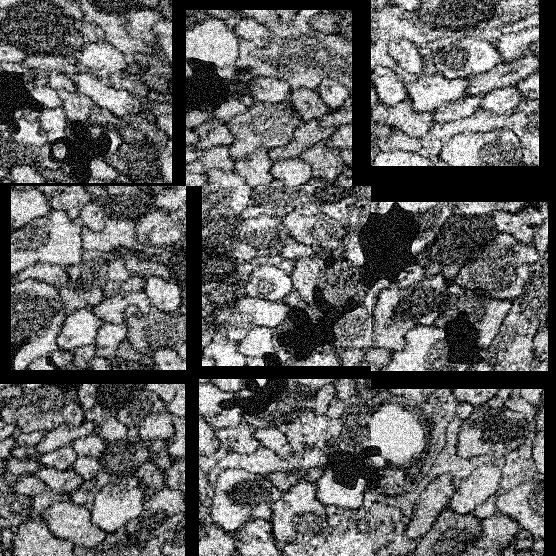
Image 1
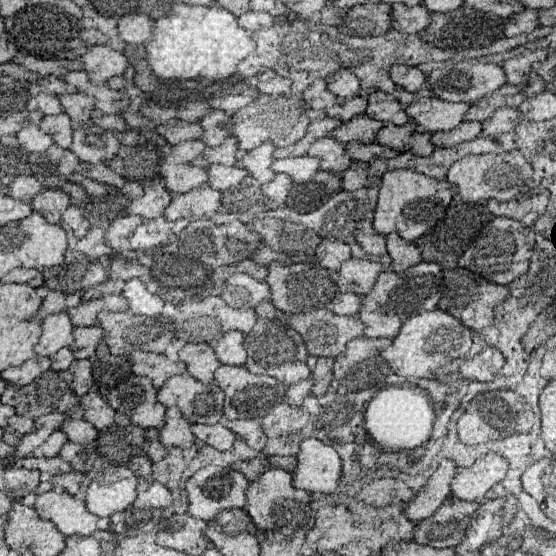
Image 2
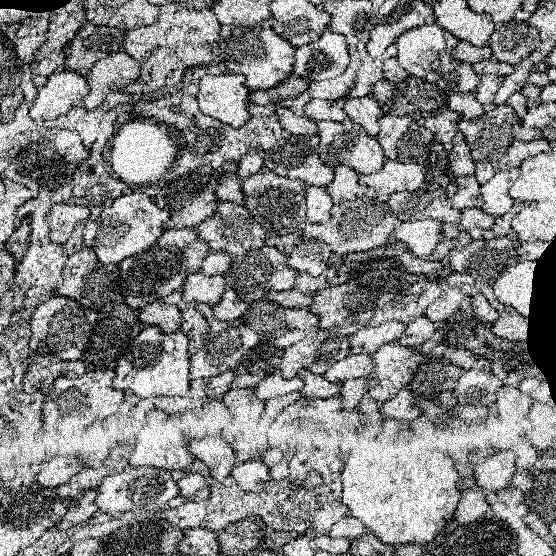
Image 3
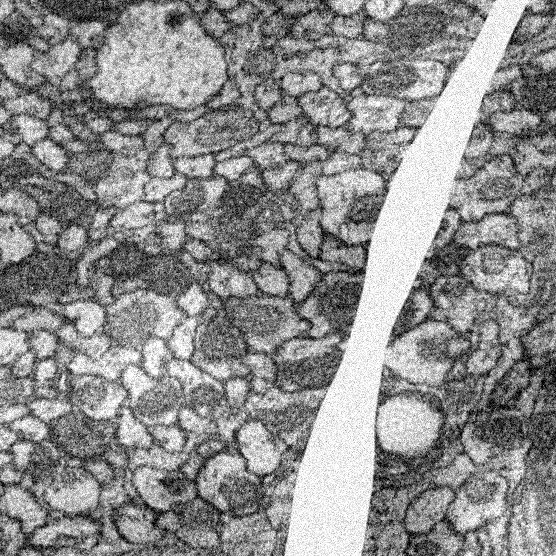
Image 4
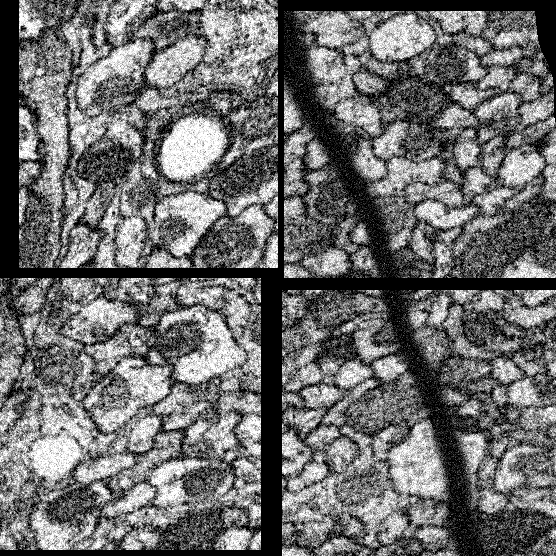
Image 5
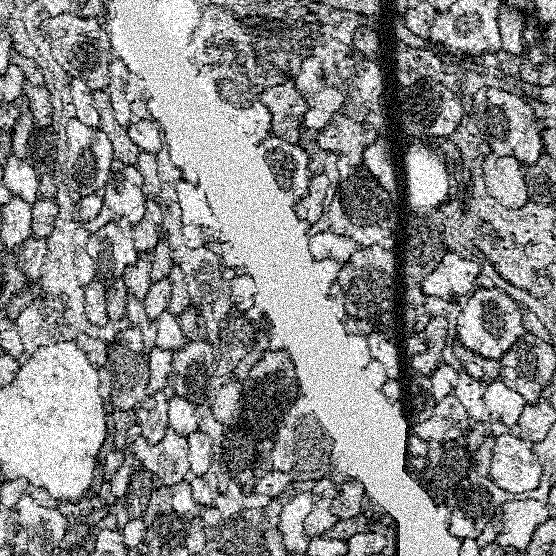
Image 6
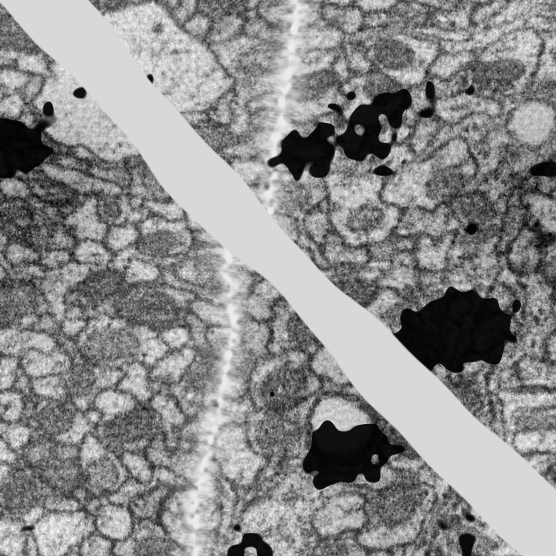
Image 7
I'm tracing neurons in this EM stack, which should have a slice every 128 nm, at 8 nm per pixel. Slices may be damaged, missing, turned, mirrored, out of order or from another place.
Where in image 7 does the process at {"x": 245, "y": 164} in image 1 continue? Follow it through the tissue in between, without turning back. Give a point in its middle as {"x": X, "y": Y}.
{"x": 169, "y": 210}

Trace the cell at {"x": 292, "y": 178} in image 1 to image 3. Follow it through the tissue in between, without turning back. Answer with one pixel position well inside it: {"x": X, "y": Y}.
{"x": 272, "y": 384}

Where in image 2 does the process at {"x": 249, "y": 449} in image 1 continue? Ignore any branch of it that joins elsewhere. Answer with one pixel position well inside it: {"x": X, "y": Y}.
{"x": 221, "y": 436}

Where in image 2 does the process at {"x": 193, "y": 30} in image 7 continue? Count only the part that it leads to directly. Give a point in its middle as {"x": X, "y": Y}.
{"x": 253, "y": 21}

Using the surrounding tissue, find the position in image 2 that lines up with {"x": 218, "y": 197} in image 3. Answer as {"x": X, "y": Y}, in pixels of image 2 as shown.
{"x": 321, "y": 365}

